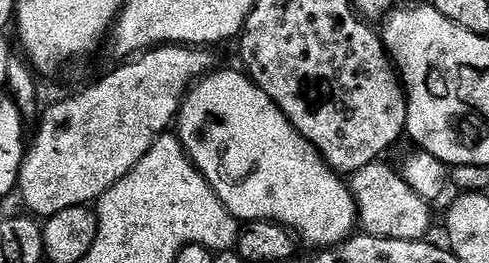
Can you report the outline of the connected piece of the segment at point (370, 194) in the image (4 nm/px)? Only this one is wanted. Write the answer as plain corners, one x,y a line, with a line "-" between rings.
385,161
370,163
354,172
349,186
358,209
358,224
364,234
391,240
424,240
431,227
430,202
406,183
402,174

